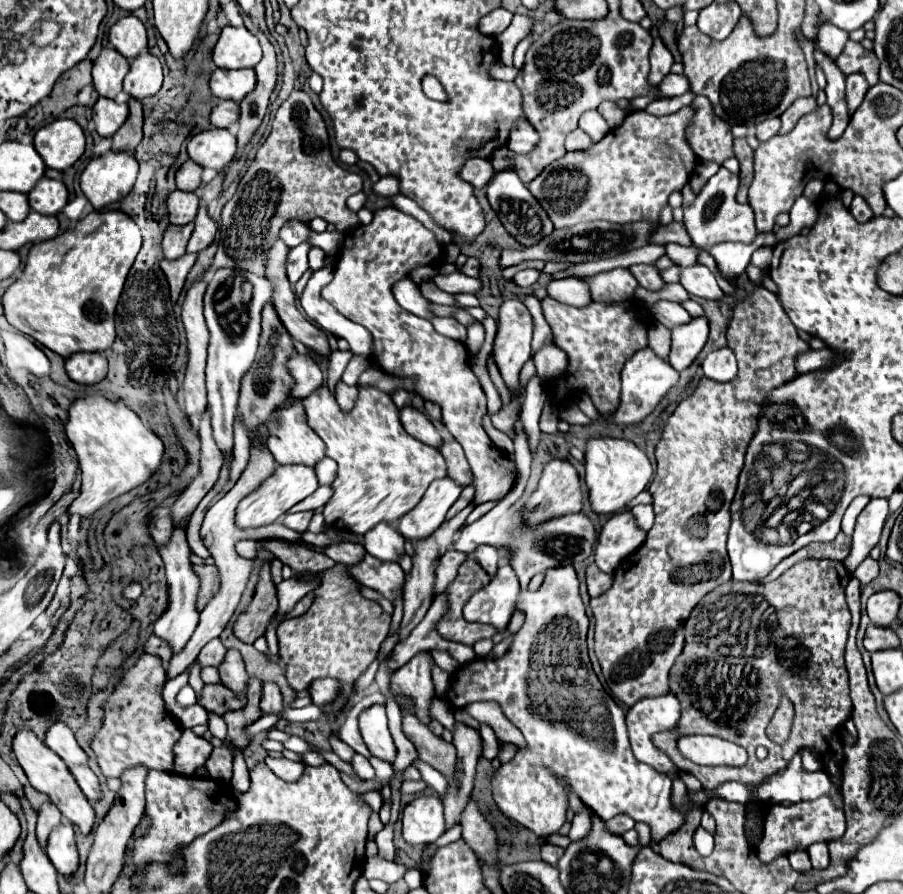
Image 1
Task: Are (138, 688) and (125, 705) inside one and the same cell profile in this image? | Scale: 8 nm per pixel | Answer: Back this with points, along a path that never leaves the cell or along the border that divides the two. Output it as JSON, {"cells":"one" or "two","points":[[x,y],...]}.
{"cells":"one","points":[[123,702]]}

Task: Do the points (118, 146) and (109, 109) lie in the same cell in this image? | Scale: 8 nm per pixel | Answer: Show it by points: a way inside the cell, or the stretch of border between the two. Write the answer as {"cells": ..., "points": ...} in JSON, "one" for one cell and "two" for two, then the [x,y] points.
{"cells":"two","points":[[111,137],[123,126],[125,120],[129,117],[129,107],[125,99]]}

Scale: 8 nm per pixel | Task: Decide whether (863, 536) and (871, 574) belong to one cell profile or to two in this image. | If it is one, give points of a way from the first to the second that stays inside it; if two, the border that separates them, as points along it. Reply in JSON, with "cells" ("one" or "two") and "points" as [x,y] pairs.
{"cells":"two","points":[[851,574],[853,573],[853,570],[855,570],[855,568],[859,564],[861,564],[863,560],[866,560],[867,556],[869,556]]}

